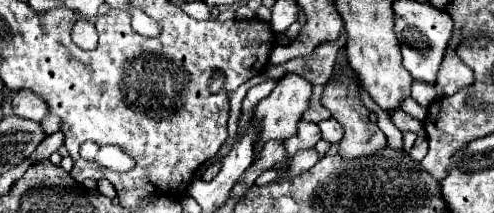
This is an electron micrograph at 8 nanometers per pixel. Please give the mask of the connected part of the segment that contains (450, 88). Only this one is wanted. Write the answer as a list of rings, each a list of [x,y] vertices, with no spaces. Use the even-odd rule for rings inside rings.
[[[453,37],[446,48],[446,56],[444,56],[442,68],[438,72],[438,80],[436,80],[438,96],[450,96],[450,94],[458,92],[460,86],[466,86],[474,80],[472,70],[468,66],[464,66],[456,54],[457,45],[458,38]]]

